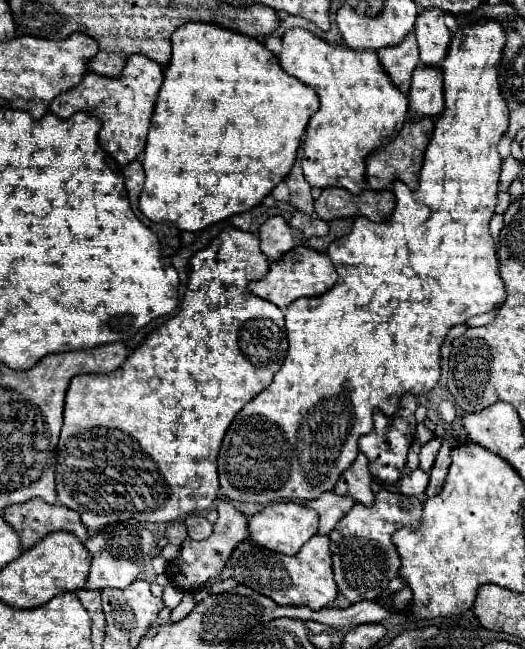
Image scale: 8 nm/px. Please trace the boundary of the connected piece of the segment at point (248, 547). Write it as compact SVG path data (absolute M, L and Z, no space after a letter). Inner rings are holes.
M314 534L298 554L286 556L286 554L262 548L254 544L250 538L246 538L234 548L226 568L230 568L232 578L238 584L244 584L260 592L282 606L292 604L292 606L308 606L312 610L318 610L318 608L326 608L336 598L336 592L338 592L334 574L332 574L332 558L330 558L328 546L330 546L328 536Z

